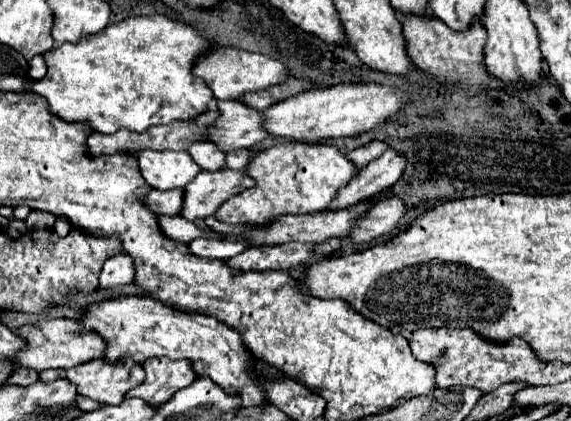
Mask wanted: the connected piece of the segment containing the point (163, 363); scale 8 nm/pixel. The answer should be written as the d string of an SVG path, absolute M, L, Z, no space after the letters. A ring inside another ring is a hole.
M153 357L143 363L147 373L145 381L131 389L127 397L141 397L149 405L165 403L177 389L183 389L195 381L193 367L185 361L171 361L165 357Z

